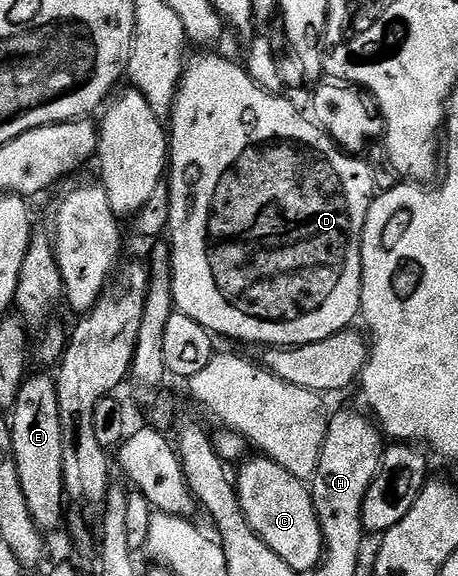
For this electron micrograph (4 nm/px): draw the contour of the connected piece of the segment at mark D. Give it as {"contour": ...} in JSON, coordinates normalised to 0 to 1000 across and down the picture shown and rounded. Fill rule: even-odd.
{"contour":[[[428,92],[408,104],[371,201],[371,295],[362,304],[371,377],[365,399],[376,405],[376,493],[391,545],[432,557],[465,583],[491,582],[524,595],[576,595],[585,602],[657,602],[703,592],[779,559],[790,509],[790,446],[786,413],[814,345],[825,337],[812,297],[775,267],[740,253],[670,198],[662,200],[618,163],[576,158],[531,115],[504,109],[472,92]]]}

